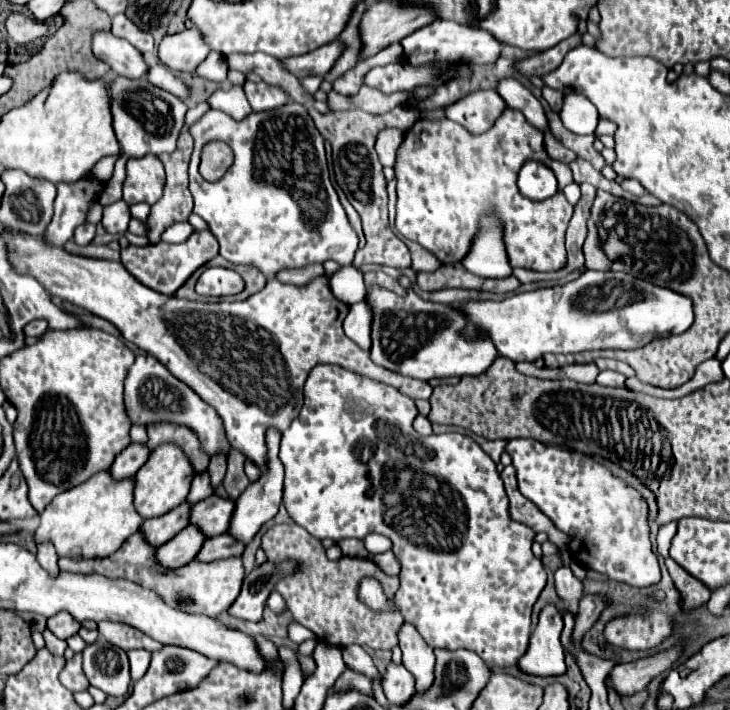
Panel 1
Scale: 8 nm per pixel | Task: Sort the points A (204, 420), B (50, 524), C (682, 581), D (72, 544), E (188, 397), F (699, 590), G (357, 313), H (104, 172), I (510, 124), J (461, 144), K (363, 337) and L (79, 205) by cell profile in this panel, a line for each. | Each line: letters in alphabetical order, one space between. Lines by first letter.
A E
B D
C F
G K
H
I J
L

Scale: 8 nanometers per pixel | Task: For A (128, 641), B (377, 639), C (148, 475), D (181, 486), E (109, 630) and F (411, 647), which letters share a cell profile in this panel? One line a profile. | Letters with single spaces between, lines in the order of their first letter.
A E
B
C D
F

